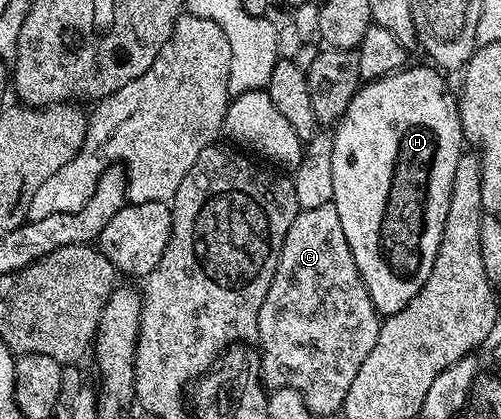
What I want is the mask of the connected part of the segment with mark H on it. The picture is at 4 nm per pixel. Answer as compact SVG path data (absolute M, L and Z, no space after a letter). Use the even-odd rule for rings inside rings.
M405 65L403 70L395 70L385 78L364 82L350 100L346 112L341 116L332 134L334 192L331 203L338 208L338 216L342 219L342 232L346 232L346 244L350 244L350 252L354 256L354 264L358 264L358 272L366 284L366 292L374 304L376 313L381 316L402 312L402 308L406 308L406 304L410 304L410 300L418 296L422 284L426 284L430 268L434 268L434 260L438 256L438 244L442 240L442 228L446 224L446 212L450 208L454 168L458 168L458 160L466 146L464 129L460 123L460 103L457 95L453 91L452 94L448 91L448 86L444 83L445 75L431 65L428 65L429 67L412 65Z

